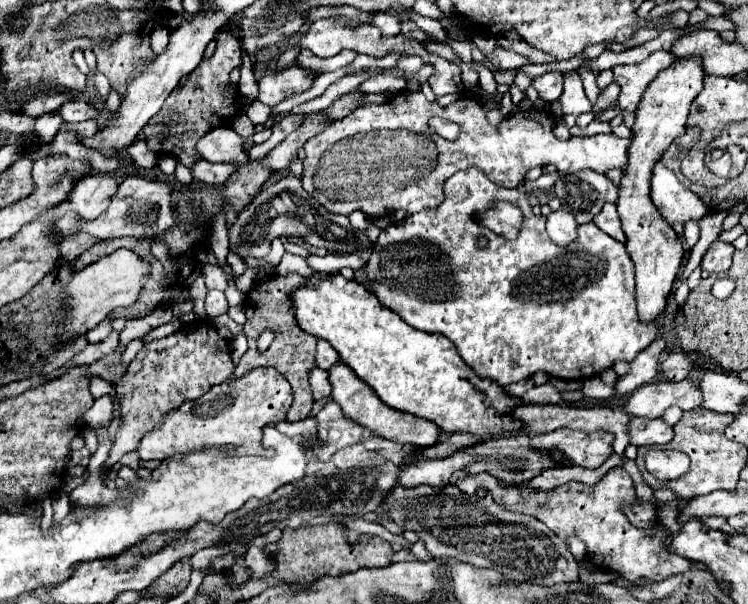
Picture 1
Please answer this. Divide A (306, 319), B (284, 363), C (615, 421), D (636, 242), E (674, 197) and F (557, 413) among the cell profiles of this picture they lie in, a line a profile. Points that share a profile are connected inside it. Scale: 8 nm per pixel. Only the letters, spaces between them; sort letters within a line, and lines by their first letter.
A
B
C F
D
E

